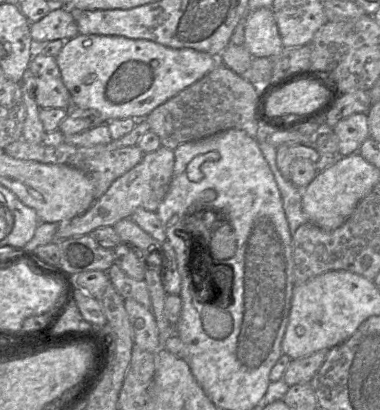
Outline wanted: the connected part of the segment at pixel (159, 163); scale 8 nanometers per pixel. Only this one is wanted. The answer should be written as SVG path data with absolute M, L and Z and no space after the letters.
M160 146L154 152L144 153L141 161L117 178L86 212L64 223L57 223L58 228L55 234L55 241L89 235L100 227L113 227L118 221L130 218L140 208L156 212L169 190L174 172L174 164L174 150L164 146Z

